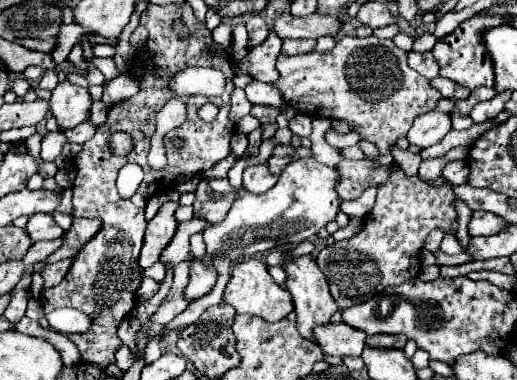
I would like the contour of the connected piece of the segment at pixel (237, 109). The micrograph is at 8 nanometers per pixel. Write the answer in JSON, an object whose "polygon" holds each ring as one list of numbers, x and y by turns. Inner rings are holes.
{"polygon":[[235,88,235,90,231,92,231,112,229,112,231,122,233,122,235,126,239,126,241,118,247,116,249,110,251,110,251,102,247,100,243,88]]}

